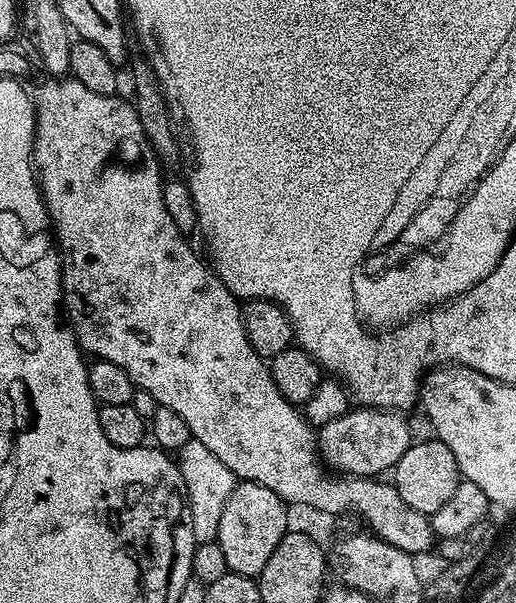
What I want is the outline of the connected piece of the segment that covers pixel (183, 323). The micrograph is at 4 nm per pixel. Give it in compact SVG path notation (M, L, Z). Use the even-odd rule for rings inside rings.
M45 79L45 82L35 89L35 108L37 111L37 130L33 136L33 168L37 175L37 183L41 187L41 195L45 198L45 210L49 212L51 232L55 238L55 244L61 258L61 291L63 294L63 313L71 326L73 334L77 337L77 344L90 358L115 363L115 367L123 367L129 378L133 380L138 389L145 389L157 401L158 405L171 407L184 419L189 428L192 440L203 443L207 451L212 451L216 457L241 481L254 481L263 487L268 487L279 495L286 506L306 505L317 513L345 513L348 509L354 509L368 528L378 537L382 537L391 547L399 547L399 551L410 555L425 553L432 550L435 545L435 534L430 514L415 511L415 507L405 502L399 496L399 491L391 483L372 477L351 477L348 475L330 475L326 466L317 452L317 435L315 429L303 416L298 406L289 404L283 395L279 395L279 387L275 387L275 379L271 379L266 358L260 357L251 347L247 339L247 331L243 327L241 318L242 302L234 297L233 292L224 285L217 274L204 260L197 258L197 253L188 245L186 238L175 227L171 215L167 215L167 207L163 207L163 184L162 166L147 152L149 143L144 134L143 126L136 114L132 100L124 101L121 95L108 97L107 95L95 95L83 83L72 79Z

